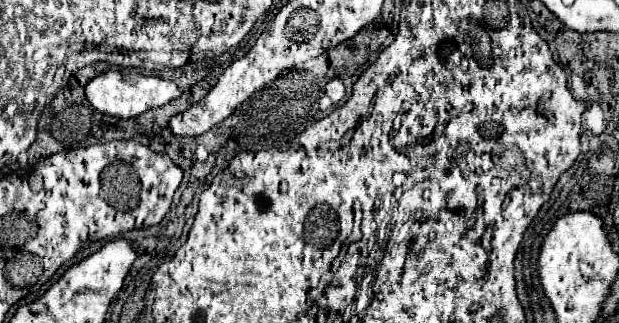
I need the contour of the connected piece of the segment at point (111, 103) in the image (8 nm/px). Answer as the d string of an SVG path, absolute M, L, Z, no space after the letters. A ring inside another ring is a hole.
M107 71L103 75L97 75L93 81L87 83L85 87L89 103L101 111L103 115L113 115L121 119L133 119L149 109L163 107L183 95L183 91L167 79L159 79L153 75L143 75L143 73L119 73L119 71Z

